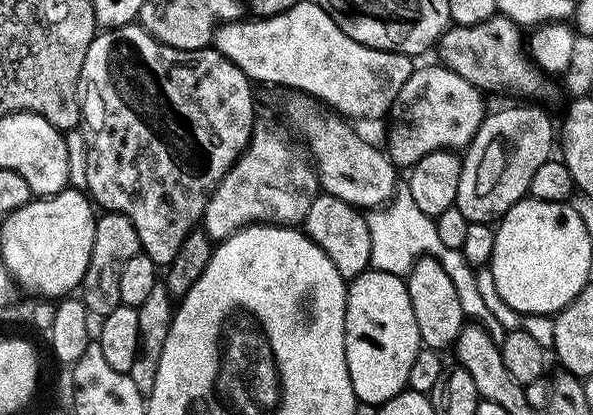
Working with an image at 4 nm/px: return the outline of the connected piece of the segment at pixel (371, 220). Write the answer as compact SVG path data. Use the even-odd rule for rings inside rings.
M406 182L397 185L397 191L390 203L379 209L371 209L366 215L367 229L370 232L370 266L377 272L394 273L399 276L407 275L412 264L423 256L433 256L454 282L455 289L459 292L459 300L462 302L463 312L467 319L476 320L493 340L500 343L504 340L505 328L503 328L486 308L482 294L477 287L476 273L473 265L465 258L461 249L450 248L443 245L442 238L438 235L435 219L427 216L416 206L410 194L410 188Z

